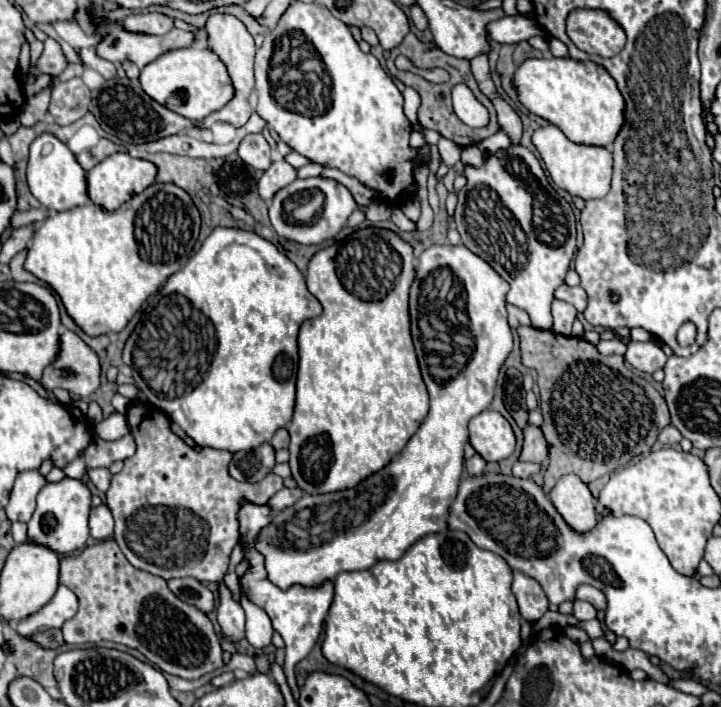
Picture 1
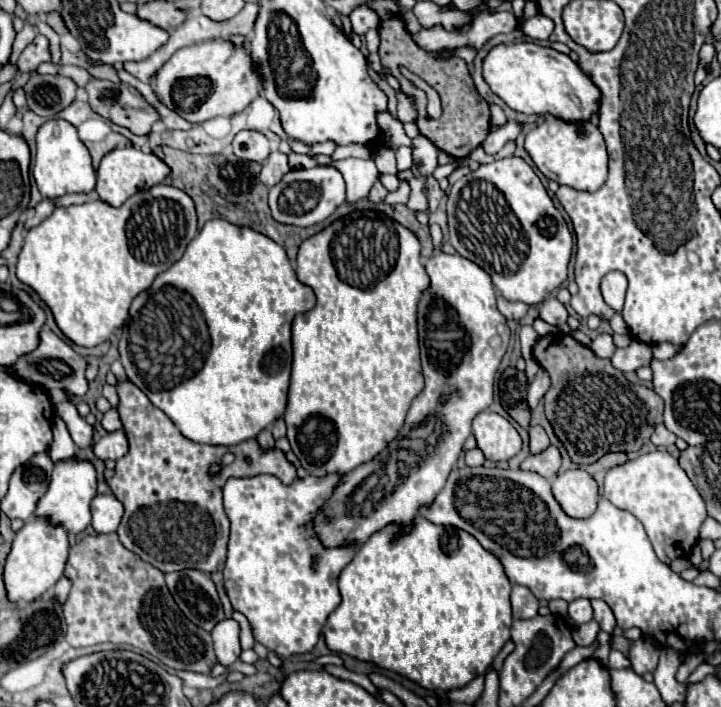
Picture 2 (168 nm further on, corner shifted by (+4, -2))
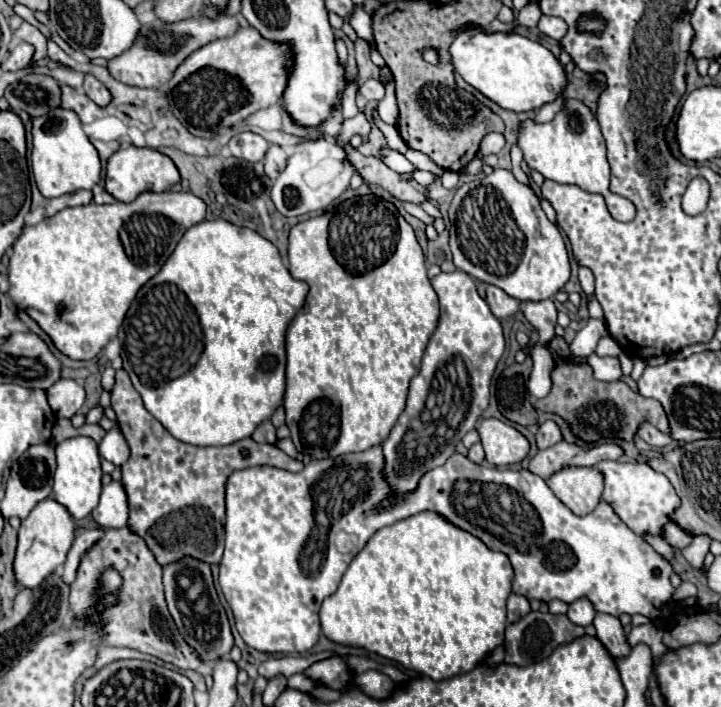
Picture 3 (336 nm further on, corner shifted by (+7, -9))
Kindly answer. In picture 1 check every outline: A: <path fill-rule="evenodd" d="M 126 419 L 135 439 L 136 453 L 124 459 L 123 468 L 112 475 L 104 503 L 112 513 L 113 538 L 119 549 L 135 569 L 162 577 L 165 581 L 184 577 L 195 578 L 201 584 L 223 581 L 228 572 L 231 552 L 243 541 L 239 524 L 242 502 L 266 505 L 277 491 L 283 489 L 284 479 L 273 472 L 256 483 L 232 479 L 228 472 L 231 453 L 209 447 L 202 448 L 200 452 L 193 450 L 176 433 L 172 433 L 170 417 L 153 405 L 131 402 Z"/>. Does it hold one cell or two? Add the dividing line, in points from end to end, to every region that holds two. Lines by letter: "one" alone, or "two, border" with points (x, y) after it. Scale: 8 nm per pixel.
A: one

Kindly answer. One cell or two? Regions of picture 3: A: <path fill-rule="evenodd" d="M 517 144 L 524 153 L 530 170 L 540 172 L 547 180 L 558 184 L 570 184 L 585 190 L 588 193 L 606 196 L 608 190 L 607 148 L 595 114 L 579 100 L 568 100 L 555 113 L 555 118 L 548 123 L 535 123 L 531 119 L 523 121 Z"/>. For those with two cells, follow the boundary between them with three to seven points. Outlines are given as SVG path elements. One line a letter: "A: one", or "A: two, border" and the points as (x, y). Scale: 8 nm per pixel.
A: one

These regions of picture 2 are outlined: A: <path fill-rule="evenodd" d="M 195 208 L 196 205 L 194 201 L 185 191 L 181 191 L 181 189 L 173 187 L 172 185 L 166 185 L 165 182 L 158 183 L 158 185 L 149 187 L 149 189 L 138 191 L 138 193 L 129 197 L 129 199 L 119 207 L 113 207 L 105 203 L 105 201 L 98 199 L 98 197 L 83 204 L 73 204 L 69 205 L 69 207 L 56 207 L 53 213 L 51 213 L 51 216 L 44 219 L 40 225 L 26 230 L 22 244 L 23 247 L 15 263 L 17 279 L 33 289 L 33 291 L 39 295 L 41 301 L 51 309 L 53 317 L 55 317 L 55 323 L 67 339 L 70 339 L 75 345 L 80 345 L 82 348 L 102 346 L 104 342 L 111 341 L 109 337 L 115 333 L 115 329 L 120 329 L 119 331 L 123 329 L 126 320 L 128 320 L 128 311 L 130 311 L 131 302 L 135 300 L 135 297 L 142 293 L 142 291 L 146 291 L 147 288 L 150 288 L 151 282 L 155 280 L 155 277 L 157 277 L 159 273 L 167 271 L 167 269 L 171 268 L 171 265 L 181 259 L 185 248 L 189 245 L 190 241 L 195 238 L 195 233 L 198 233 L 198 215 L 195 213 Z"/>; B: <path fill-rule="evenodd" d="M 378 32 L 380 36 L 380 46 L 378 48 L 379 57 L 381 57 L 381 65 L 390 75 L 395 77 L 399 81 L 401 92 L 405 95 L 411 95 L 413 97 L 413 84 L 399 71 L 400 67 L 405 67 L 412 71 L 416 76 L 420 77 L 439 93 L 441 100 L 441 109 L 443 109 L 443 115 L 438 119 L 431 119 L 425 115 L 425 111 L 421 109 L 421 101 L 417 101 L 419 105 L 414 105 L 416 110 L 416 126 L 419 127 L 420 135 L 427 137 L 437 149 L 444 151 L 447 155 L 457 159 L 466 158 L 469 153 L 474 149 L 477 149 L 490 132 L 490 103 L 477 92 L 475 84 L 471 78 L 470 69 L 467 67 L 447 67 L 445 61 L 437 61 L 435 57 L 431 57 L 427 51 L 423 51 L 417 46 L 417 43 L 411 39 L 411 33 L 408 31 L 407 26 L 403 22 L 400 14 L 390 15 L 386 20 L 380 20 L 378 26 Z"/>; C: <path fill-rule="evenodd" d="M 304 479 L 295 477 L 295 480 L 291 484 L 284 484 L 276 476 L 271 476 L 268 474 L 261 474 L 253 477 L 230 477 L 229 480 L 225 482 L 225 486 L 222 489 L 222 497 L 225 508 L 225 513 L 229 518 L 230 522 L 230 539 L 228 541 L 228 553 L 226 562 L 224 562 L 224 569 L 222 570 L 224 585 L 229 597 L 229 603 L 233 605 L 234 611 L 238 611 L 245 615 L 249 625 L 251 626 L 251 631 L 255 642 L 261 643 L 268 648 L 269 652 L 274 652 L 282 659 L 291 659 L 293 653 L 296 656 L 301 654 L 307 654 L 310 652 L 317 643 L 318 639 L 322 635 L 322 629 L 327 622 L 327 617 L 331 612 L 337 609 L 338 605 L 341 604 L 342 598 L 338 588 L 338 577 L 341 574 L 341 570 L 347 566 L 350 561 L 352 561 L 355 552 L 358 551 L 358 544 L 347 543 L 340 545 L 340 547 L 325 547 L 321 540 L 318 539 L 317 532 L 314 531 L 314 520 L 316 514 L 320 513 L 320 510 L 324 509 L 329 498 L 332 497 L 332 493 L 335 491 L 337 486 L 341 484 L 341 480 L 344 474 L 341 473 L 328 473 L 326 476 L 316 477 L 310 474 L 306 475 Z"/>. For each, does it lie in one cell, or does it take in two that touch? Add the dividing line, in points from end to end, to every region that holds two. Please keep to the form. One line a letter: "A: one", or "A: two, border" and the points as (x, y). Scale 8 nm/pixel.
A: one
B: one
C: one

